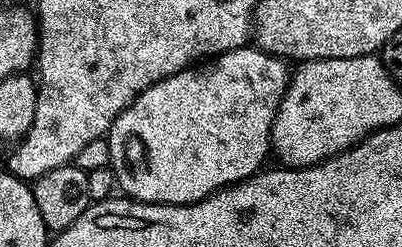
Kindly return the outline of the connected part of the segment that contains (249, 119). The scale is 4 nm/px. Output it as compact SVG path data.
M248 45L227 51L223 55L216 55L200 62L198 65L187 67L183 71L173 73L161 81L151 83L143 90L138 97L124 109L113 121L111 130L105 138L109 145L109 157L111 158L110 168L115 173L115 181L118 190L128 199L136 199L138 203L168 203L169 205L185 205L196 203L205 197L209 197L215 191L223 187L232 187L242 179L256 174L264 166L263 163L269 159L271 151L271 126L275 120L275 114L279 108L279 102L284 93L287 92L289 82L289 67L284 60L277 55L271 55L267 51L259 50L258 46Z

